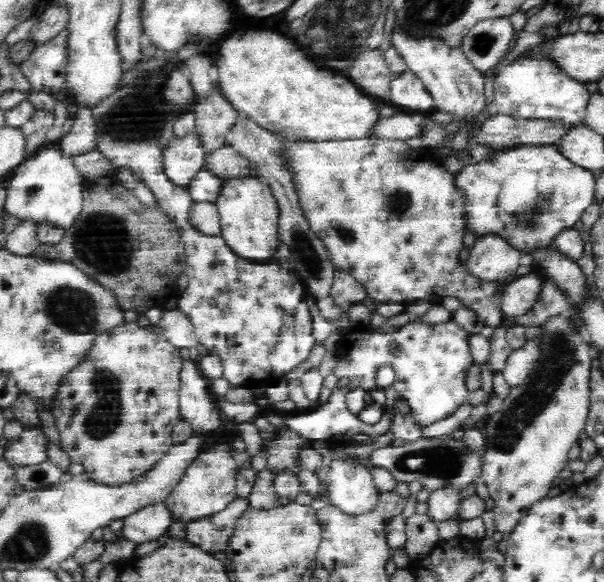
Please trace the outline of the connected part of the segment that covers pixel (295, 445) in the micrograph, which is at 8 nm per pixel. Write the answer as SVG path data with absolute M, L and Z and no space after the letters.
M276 427L276 435L260 437L260 453L264 453L265 470L274 474L290 473L298 478L301 491L316 497L320 489L320 479L308 472L300 460L300 453L313 449L313 442L303 439L286 427Z

